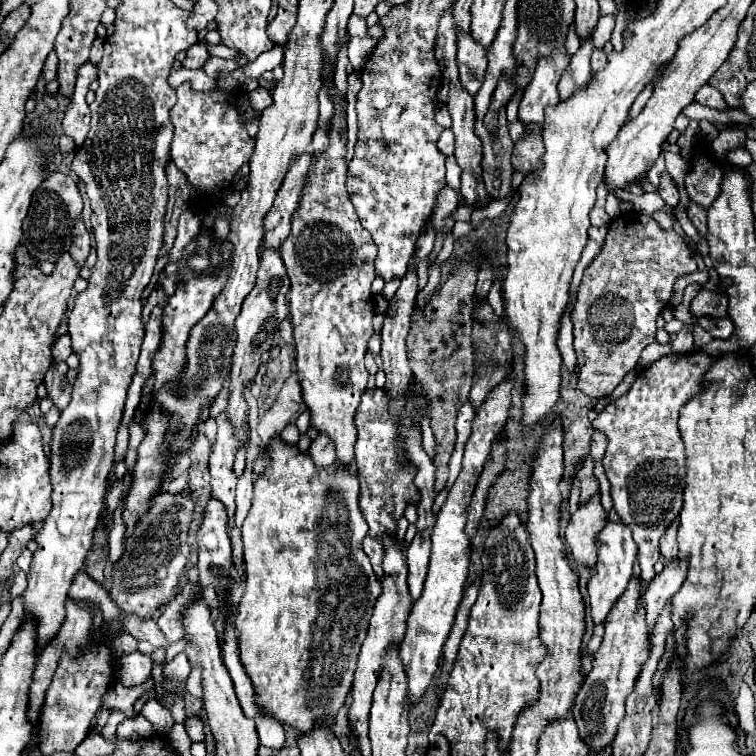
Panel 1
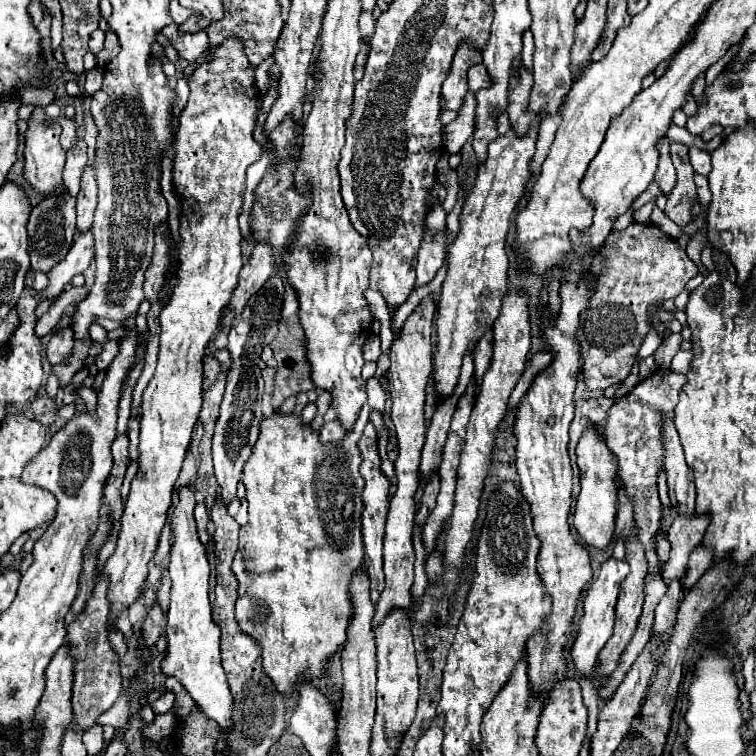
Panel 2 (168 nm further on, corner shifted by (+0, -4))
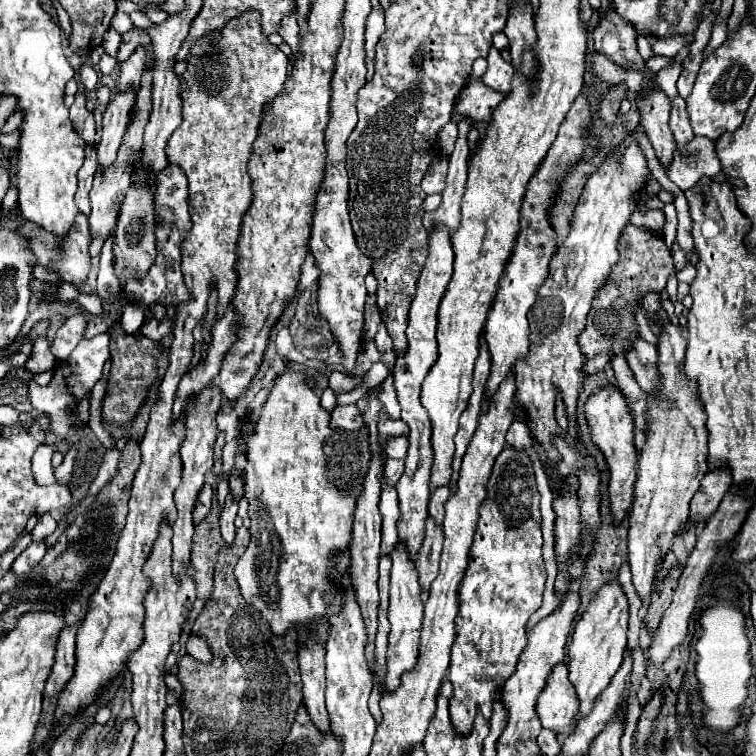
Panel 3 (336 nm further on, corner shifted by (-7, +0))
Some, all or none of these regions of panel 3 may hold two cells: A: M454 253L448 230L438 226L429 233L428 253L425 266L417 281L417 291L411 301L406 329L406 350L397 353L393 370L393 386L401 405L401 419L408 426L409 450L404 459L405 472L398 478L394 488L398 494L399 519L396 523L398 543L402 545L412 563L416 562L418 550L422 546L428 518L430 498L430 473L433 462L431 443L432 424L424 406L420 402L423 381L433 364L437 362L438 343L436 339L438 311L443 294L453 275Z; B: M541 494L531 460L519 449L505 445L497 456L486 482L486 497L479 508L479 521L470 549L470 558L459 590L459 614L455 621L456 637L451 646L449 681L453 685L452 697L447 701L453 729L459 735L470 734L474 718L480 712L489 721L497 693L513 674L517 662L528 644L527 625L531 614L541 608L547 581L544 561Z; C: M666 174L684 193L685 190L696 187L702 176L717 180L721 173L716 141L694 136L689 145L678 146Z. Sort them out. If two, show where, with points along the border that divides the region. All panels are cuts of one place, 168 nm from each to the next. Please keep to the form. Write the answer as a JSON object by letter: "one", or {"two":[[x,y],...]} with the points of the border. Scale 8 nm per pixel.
{"A":"one","B":"one","C":"one"}

